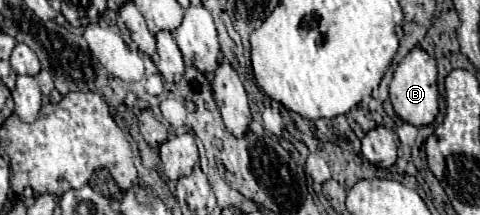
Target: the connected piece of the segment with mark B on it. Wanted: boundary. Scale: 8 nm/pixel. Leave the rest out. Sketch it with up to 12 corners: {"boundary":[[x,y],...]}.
{"boundary":[[422,47],[396,67],[390,101],[416,127],[438,113],[436,61]]}

